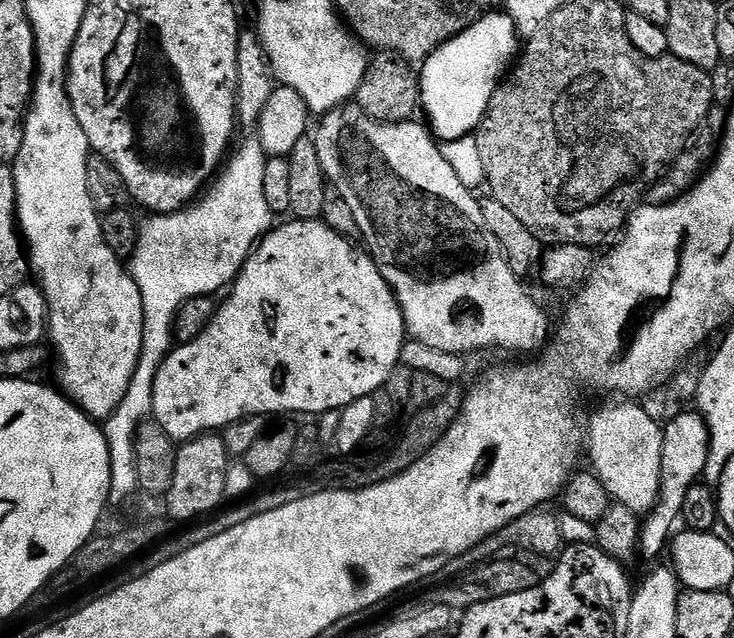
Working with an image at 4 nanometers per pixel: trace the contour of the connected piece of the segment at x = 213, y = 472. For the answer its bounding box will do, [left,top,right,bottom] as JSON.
[166,434,229,522]

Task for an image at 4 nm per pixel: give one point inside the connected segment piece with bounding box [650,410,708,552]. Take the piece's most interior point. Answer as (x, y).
(685, 443)

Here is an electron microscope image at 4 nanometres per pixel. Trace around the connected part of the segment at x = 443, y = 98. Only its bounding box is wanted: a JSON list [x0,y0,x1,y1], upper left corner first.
[418,10,518,141]

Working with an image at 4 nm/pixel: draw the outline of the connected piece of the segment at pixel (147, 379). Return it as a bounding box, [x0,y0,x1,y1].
[102,138,274,501]

